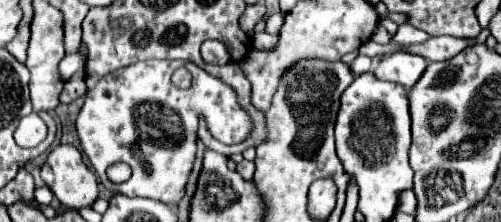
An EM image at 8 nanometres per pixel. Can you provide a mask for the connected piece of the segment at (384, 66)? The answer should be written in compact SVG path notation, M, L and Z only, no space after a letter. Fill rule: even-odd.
M397 52L393 56L385 56L375 68L373 74L379 80L395 82L405 86L407 90L421 78L421 72L425 72L427 64L421 56L407 54L407 52Z

